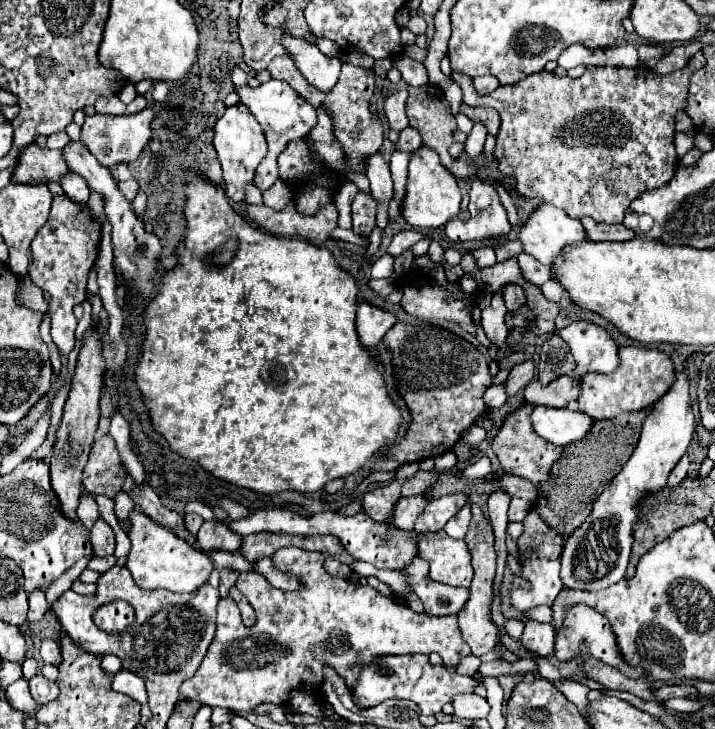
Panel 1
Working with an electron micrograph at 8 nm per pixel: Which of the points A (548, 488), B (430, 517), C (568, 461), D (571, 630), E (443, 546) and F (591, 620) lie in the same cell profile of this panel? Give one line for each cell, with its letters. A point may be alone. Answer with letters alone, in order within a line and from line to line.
A C
B
D F
E

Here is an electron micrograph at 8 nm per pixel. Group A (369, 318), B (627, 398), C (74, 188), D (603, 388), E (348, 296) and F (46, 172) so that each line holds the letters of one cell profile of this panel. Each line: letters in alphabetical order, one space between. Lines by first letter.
A
B D
C
E
F

